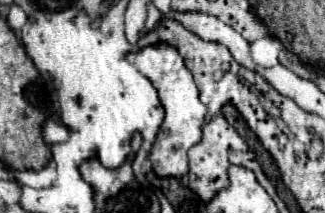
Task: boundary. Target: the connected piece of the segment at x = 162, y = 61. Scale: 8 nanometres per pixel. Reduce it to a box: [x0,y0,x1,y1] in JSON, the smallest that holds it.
[126,43,206,177]

